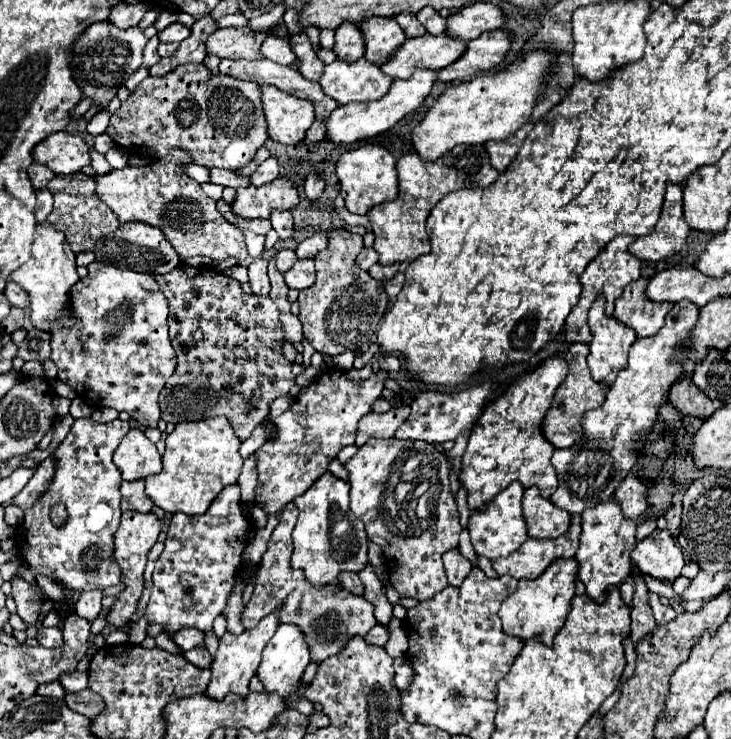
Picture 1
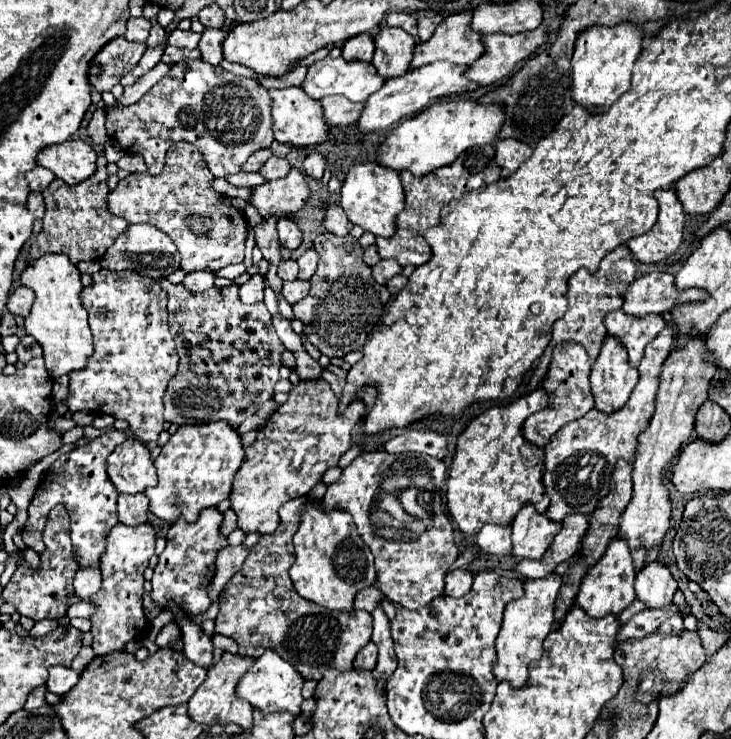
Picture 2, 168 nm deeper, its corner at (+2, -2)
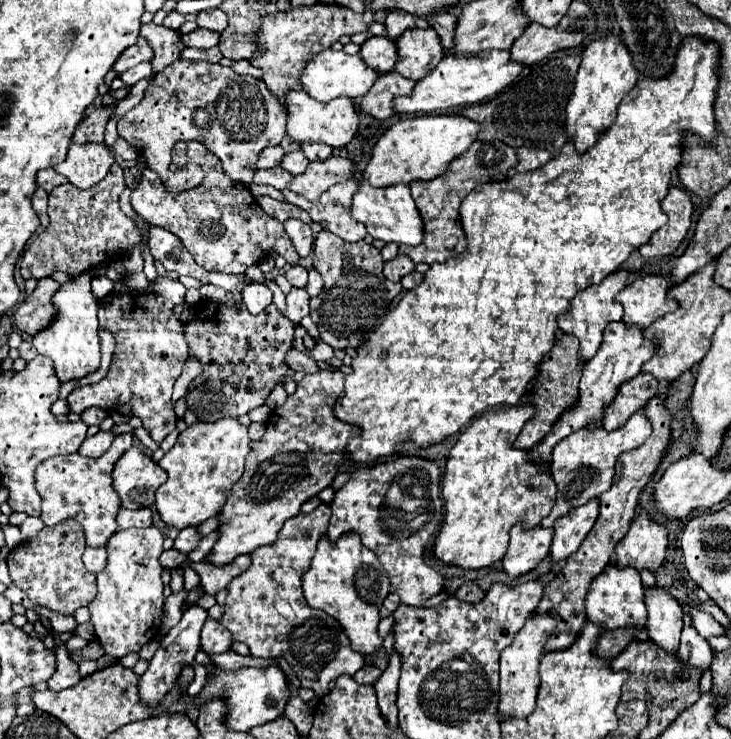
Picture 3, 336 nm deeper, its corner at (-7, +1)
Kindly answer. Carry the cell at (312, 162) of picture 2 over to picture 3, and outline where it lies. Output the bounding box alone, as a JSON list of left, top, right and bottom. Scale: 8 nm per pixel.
[301,143,333,161]

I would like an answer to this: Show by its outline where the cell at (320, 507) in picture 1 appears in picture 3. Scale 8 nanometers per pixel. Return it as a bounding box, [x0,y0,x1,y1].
[303,535,389,657]

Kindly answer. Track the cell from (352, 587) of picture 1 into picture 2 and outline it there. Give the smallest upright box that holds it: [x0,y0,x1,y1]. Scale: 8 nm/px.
[354,586,382,612]

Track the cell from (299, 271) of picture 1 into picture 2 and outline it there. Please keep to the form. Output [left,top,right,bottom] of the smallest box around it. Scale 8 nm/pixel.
[282,280,310,304]

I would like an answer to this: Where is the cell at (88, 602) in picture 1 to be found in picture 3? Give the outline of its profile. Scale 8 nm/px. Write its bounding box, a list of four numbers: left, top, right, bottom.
[83,547,107,573]

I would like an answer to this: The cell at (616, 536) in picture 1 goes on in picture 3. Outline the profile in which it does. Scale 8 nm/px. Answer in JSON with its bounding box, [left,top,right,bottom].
[587,565,645,631]

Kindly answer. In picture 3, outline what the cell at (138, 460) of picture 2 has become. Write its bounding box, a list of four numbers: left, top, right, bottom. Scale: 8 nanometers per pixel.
[113,447,165,509]

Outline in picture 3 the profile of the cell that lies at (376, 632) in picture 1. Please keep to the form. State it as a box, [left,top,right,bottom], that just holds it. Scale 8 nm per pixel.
[353,665,381,685]

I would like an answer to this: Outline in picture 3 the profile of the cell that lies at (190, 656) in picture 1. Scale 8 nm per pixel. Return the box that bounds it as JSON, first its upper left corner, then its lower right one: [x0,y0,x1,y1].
[201,617,233,653]

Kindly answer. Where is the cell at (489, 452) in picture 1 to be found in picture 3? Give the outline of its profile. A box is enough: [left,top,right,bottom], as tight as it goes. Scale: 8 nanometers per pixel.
[431,405,555,569]

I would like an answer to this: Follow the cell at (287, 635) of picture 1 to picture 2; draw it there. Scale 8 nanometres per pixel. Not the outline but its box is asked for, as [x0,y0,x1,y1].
[236,650,302,714]

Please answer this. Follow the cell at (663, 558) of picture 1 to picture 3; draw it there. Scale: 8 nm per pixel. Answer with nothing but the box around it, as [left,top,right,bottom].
[645,587,683,655]

